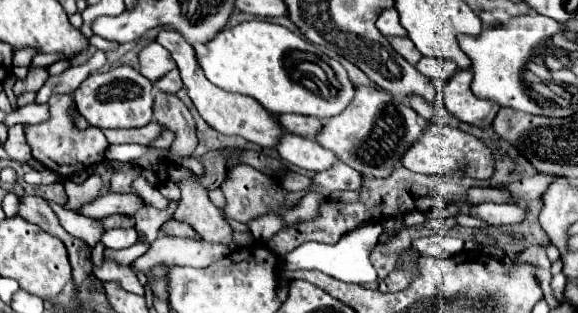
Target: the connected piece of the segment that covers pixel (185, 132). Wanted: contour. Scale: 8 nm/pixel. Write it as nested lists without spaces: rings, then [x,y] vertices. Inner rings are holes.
[[[155,94],[155,112],[153,118],[165,124],[167,130],[177,134],[175,142],[171,144],[171,154],[177,156],[191,156],[197,146],[195,136],[195,122],[189,108],[175,96],[175,94]]]

